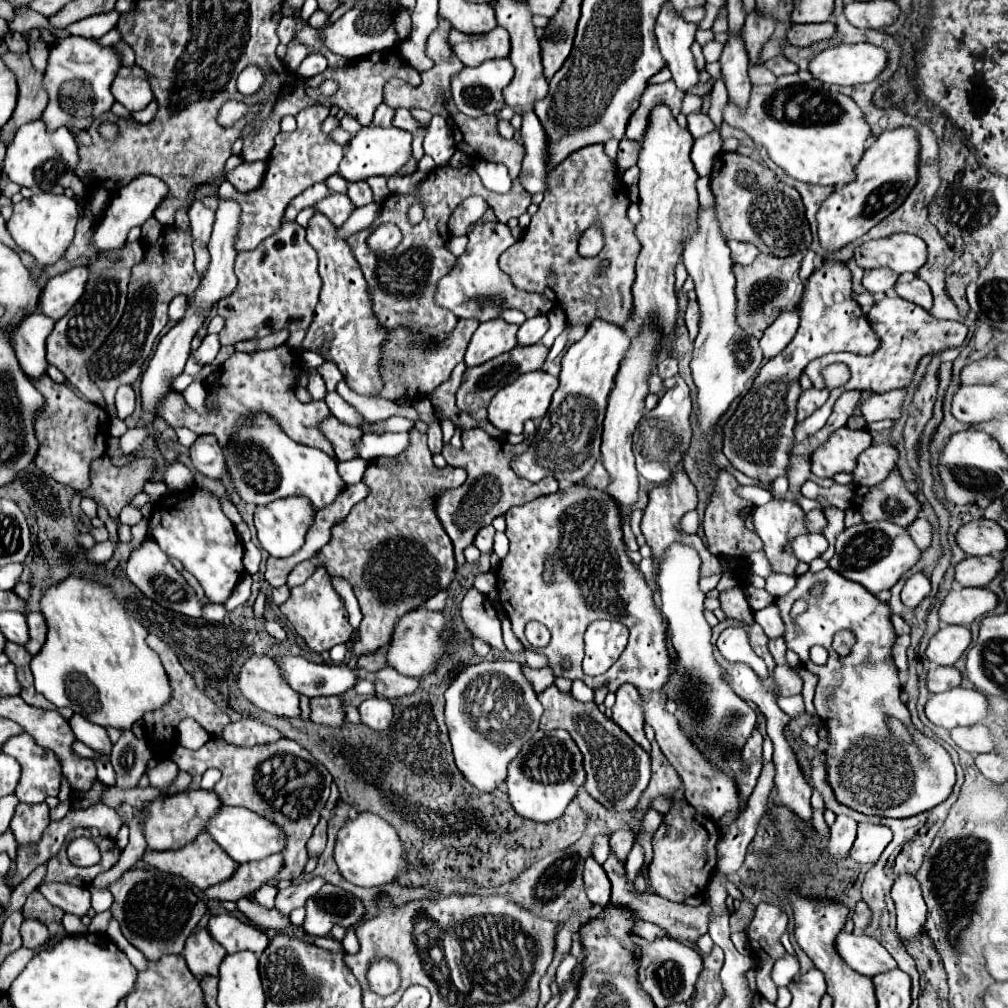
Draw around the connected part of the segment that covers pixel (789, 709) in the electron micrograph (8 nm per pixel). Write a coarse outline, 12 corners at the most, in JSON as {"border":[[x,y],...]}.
{"border":[[777,697],[779,707],[795,717],[803,711],[803,697]]}

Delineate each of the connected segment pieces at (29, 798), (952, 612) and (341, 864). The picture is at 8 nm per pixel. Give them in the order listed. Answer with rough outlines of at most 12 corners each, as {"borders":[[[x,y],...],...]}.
{"borders":[[[31,735],[5,741],[21,779],[15,795],[41,803],[59,795],[61,767]],[[951,589],[939,619],[971,625],[997,607],[989,589]],[[369,811],[337,833],[335,863],[353,885],[397,879],[403,845]]]}

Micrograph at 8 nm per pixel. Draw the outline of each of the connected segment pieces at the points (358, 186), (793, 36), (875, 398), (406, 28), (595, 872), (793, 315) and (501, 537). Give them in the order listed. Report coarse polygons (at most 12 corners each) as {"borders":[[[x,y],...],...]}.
{"borders":[[[365,181],[349,183],[347,195],[355,207],[375,201]],[[831,21],[815,25],[791,25],[785,41],[795,47],[809,47],[831,39]],[[905,389],[873,393],[861,403],[867,423],[899,419]],[[395,13],[395,29],[401,39],[411,35],[411,13]],[[591,857],[585,863],[585,893],[597,907],[607,907],[611,883]],[[781,311],[761,337],[765,361],[783,351],[799,327],[799,311]],[[495,533],[493,551],[503,559],[509,551],[505,533]]]}

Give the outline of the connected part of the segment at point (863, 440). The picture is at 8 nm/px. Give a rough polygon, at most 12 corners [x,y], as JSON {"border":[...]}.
{"border":[[841,427],[811,455],[811,473],[851,473],[871,447],[867,429]]}

